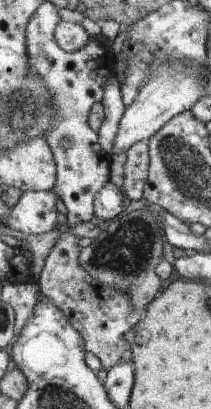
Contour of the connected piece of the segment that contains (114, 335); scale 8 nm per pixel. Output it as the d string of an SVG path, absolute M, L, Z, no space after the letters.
M68 232L60 233L52 247L41 272L38 284L39 290L55 304L70 321L70 324L80 333L85 350L100 359L102 368L110 370L123 360L132 361L131 346L124 336L139 324L146 308L133 307L128 293L100 284L90 277L79 265L78 245L80 238Z

